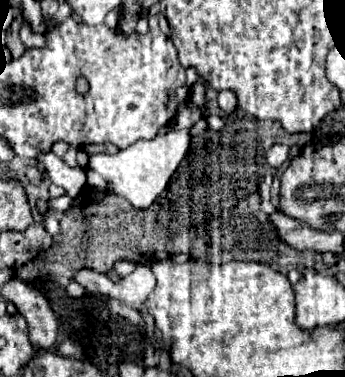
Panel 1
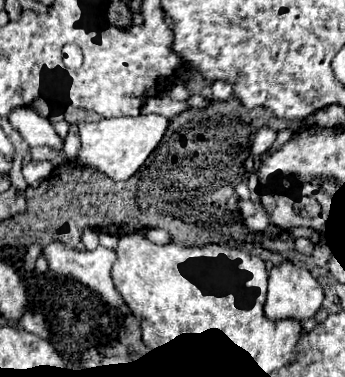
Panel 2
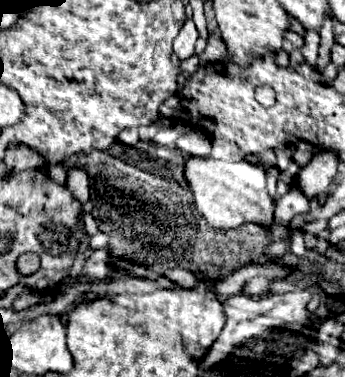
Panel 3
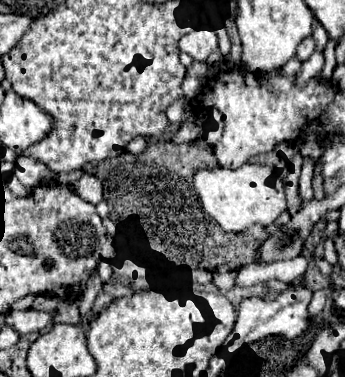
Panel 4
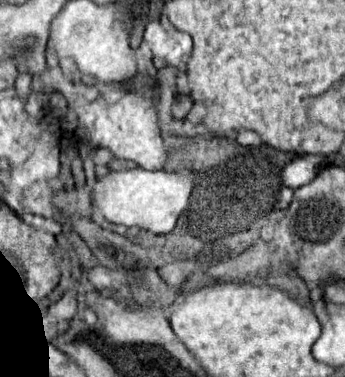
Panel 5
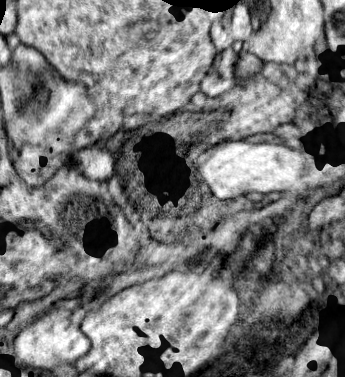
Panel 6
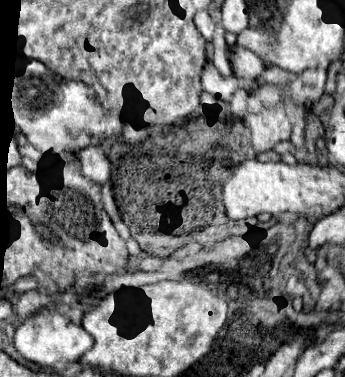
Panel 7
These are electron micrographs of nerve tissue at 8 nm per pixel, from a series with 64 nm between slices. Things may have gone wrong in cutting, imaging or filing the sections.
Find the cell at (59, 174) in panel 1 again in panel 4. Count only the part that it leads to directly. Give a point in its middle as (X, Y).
(338, 156)

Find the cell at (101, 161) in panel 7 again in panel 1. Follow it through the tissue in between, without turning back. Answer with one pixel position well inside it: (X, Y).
(276, 155)

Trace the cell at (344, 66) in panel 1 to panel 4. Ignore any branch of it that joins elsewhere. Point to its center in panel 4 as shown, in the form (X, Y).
(19, 124)

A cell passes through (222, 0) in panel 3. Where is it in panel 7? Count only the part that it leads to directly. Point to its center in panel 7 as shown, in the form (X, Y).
(315, 30)

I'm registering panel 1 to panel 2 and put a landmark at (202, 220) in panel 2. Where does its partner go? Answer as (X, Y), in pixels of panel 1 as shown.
(225, 238)

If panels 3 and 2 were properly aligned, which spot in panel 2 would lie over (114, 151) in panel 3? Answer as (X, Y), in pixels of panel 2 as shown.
(231, 110)

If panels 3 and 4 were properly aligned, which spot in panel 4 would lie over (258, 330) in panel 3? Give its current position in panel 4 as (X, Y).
(266, 330)

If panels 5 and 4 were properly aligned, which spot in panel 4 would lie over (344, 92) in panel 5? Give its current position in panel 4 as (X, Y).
(34, 114)

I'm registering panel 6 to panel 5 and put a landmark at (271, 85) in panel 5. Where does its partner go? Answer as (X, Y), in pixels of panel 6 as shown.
(116, 75)

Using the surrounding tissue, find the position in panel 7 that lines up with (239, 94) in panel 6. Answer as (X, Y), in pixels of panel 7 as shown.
(246, 100)

